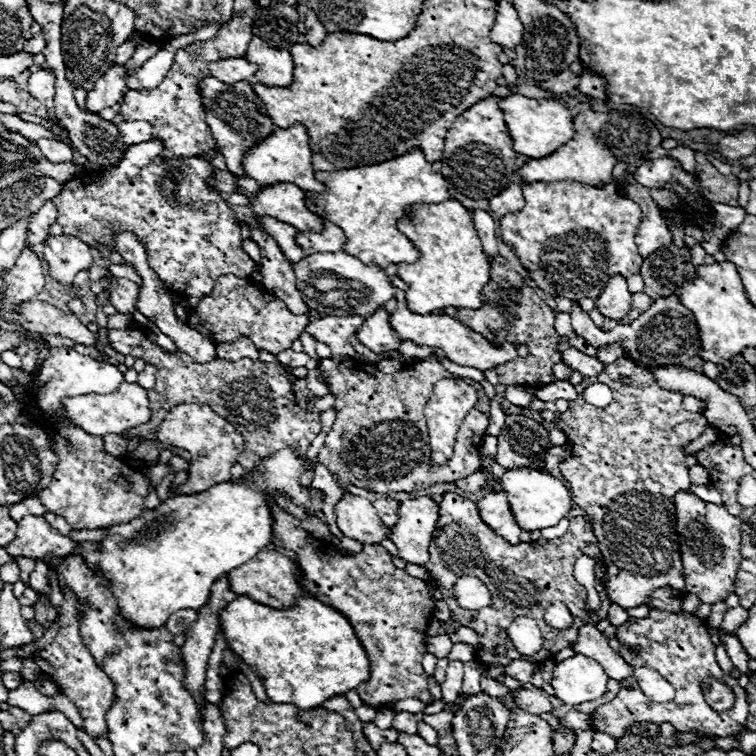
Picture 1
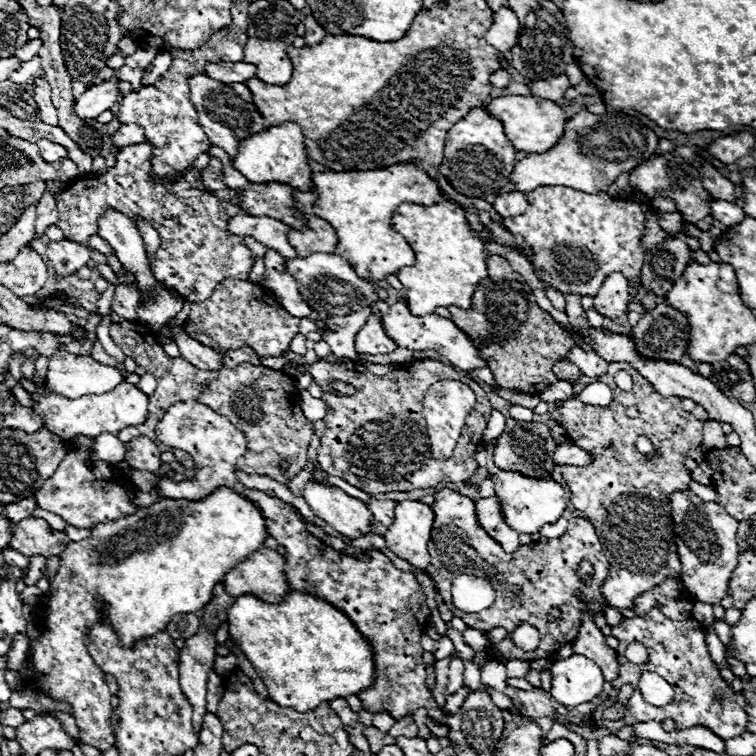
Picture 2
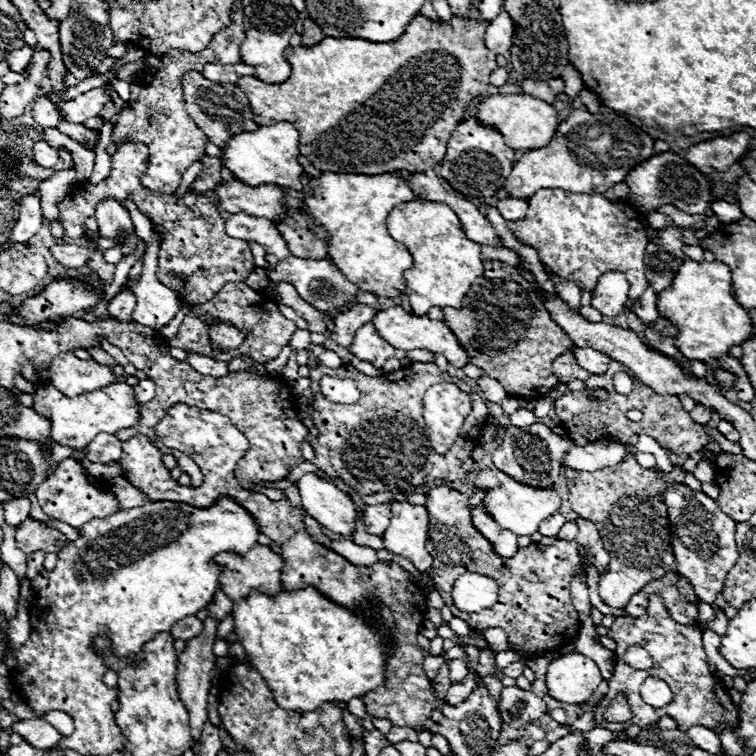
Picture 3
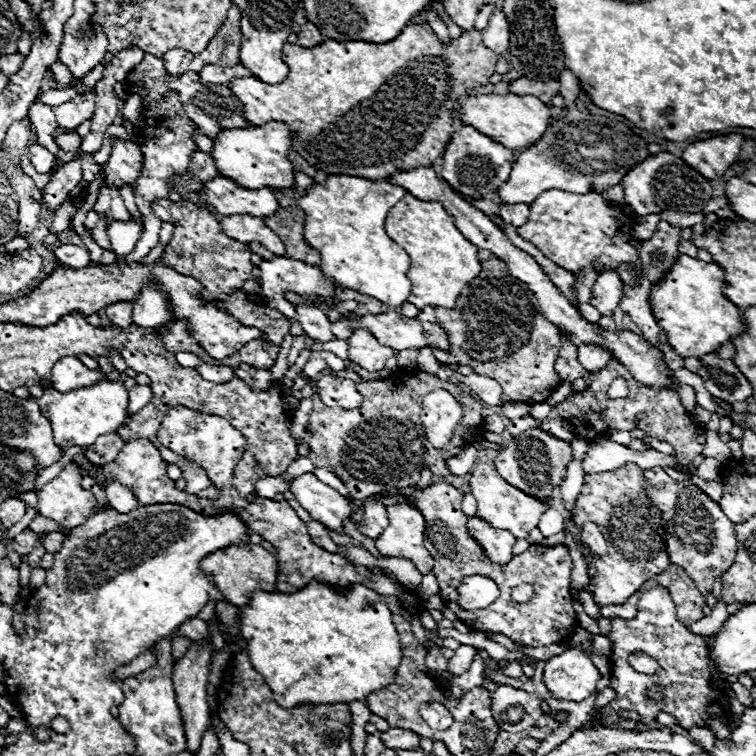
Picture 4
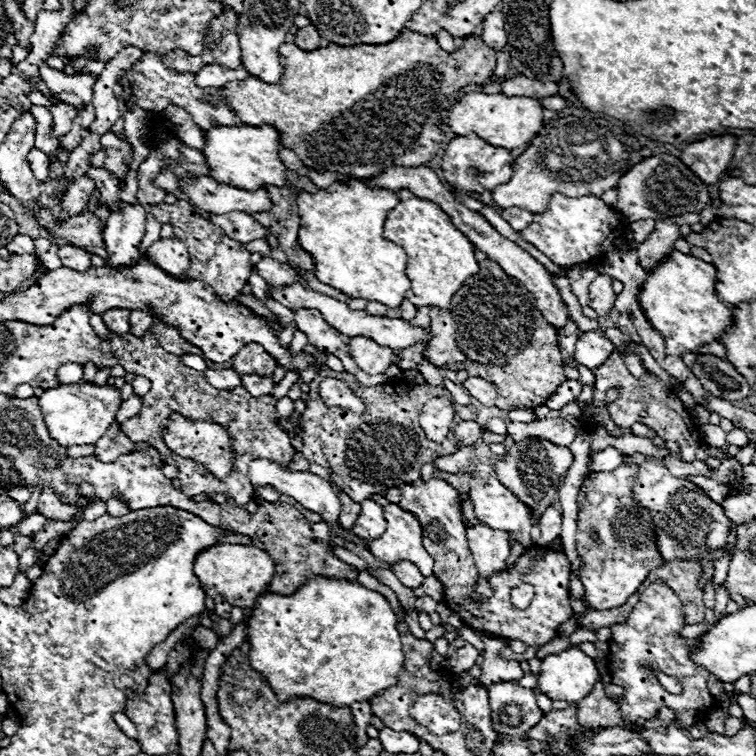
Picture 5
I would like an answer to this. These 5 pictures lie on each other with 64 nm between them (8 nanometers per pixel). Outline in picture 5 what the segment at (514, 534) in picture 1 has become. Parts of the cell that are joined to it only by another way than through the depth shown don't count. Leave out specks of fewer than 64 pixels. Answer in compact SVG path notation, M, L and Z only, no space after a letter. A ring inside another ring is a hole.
M486 524L466 526L466 536L482 576L502 570L510 554L510 538L502 530L492 530Z

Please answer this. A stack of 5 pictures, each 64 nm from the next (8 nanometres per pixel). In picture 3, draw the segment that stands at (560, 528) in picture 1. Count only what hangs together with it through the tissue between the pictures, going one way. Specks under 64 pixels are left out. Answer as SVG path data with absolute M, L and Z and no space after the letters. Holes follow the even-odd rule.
M554 514L554 518L550 518L550 520L544 520L542 522L542 526L538 528L538 532L542 534L542 536L548 536L548 538L552 538L552 536L556 536L558 532L560 532L560 528L566 524L566 518L562 516L562 514Z

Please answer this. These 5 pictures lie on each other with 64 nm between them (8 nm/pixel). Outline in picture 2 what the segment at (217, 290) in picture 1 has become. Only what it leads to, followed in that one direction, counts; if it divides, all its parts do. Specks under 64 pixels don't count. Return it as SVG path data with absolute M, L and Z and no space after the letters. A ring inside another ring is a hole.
M226 278L226 282L222 282L222 286L218 286L218 290L214 290L206 302L192 304L188 320L184 322L184 330L220 354L228 348L240 348L248 344L260 358L266 358L280 356L290 348L292 338L300 332L300 318L290 316L272 294L266 294L264 288Z

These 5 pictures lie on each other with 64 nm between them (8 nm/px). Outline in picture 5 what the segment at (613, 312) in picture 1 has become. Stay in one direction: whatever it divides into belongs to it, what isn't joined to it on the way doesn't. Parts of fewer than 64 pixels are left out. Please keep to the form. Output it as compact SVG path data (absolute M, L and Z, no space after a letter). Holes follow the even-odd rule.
M600 274L594 278L590 284L590 306L600 314L608 316L610 310L614 308L616 294L612 290L612 278L608 274Z

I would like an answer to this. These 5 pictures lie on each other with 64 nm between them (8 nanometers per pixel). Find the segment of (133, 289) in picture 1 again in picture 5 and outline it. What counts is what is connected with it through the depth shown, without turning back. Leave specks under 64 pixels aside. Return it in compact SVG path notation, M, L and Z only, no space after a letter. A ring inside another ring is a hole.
M110 310L110 312L102 314L102 318L110 332L126 334L130 330L130 312L128 310Z

